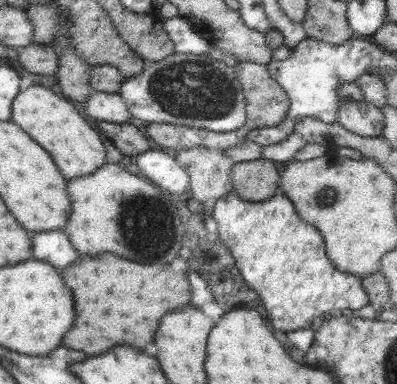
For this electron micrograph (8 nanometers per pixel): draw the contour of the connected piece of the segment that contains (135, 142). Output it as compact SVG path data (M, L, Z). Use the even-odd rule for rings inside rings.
M99 120L97 123L98 129L124 155L138 155L138 153L150 149L148 147L148 141L150 140L144 135L143 129L138 123L124 122L115 124Z

